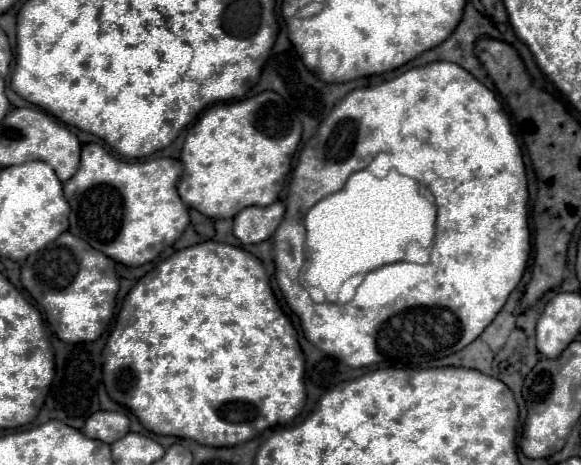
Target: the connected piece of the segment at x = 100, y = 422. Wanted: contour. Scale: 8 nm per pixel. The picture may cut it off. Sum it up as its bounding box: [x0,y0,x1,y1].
[83,410,129,444]

